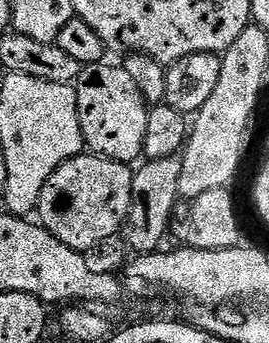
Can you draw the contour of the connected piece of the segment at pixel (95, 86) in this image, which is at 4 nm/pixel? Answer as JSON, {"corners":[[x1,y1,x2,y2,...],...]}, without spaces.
{"corners":[[120,64,86,65,77,76,77,106,79,123,85,136,86,146,96,156,112,161,133,163,145,151,147,135,147,115,150,106,143,99,139,87,131,80,131,75]]}

